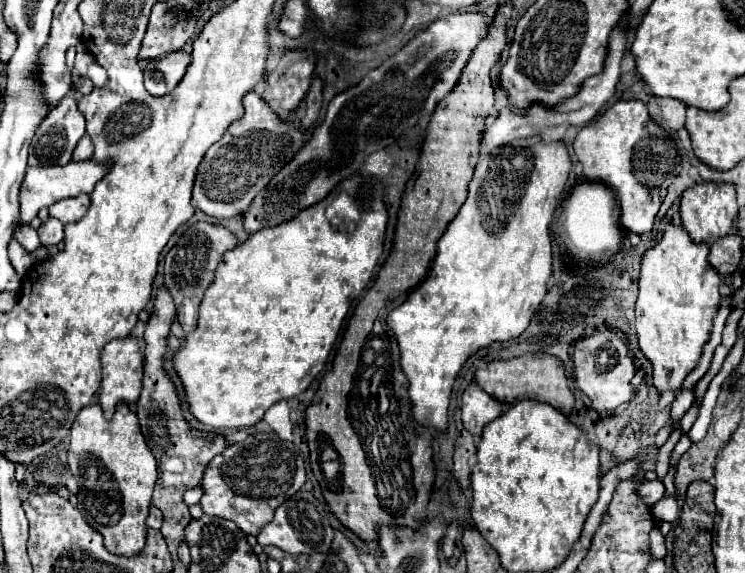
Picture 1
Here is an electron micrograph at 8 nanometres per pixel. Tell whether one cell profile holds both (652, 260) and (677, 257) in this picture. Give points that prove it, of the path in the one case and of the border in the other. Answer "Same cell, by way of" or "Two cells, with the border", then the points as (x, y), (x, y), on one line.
Same cell, by way of (668, 257)

